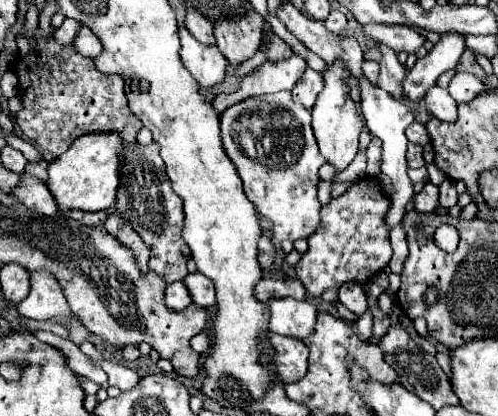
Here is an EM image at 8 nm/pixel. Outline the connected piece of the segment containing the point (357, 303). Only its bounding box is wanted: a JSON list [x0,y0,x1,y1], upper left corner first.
[339,283,367,315]

